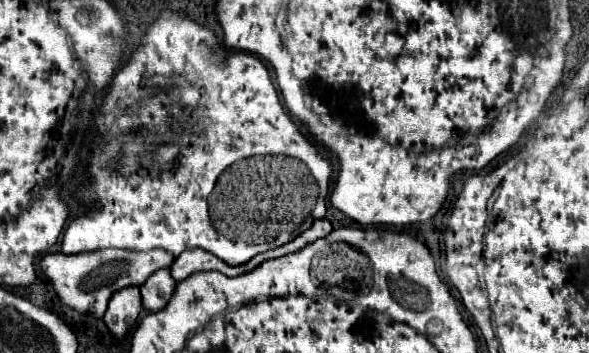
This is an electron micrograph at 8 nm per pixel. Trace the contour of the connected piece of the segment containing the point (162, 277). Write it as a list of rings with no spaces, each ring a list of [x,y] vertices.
[[[161,268],[159,272],[155,272],[143,286],[141,286],[141,300],[145,310],[149,312],[157,312],[163,310],[167,306],[167,302],[171,300],[173,292],[177,288],[175,278],[171,276],[169,268]]]

